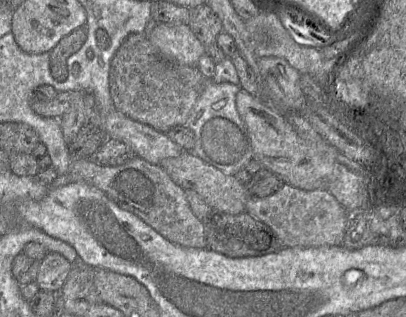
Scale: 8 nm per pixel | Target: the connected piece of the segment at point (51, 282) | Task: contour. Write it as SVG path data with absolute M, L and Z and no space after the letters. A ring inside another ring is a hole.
M47 252L41 260L36 282L40 290L57 293L64 285L73 264L56 252Z

